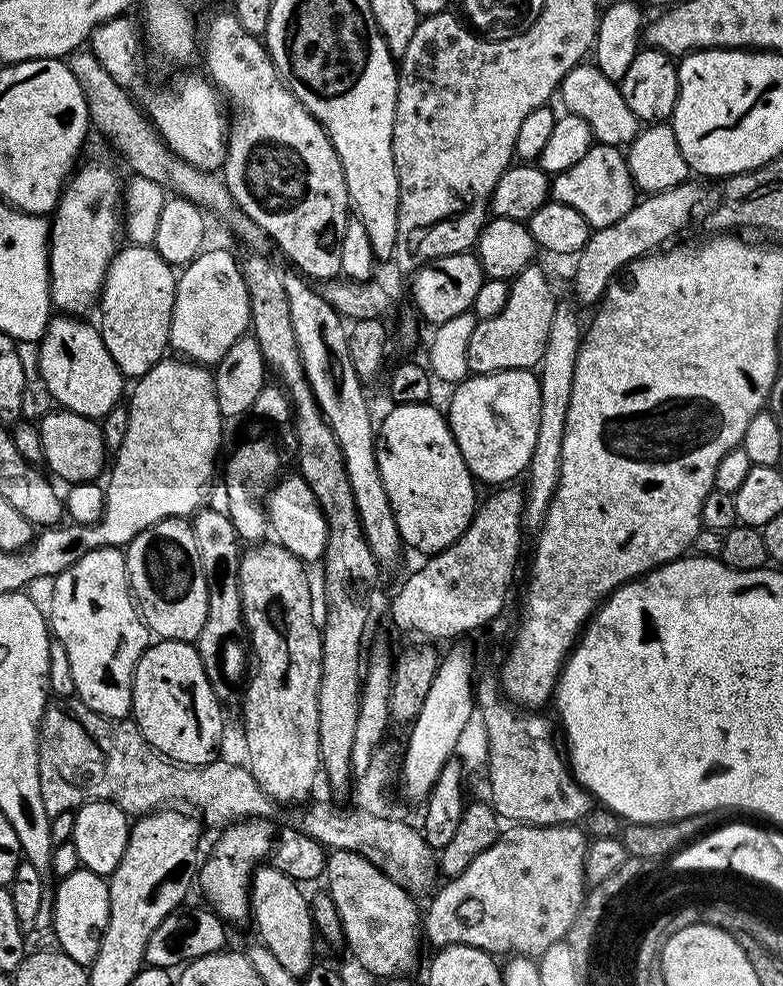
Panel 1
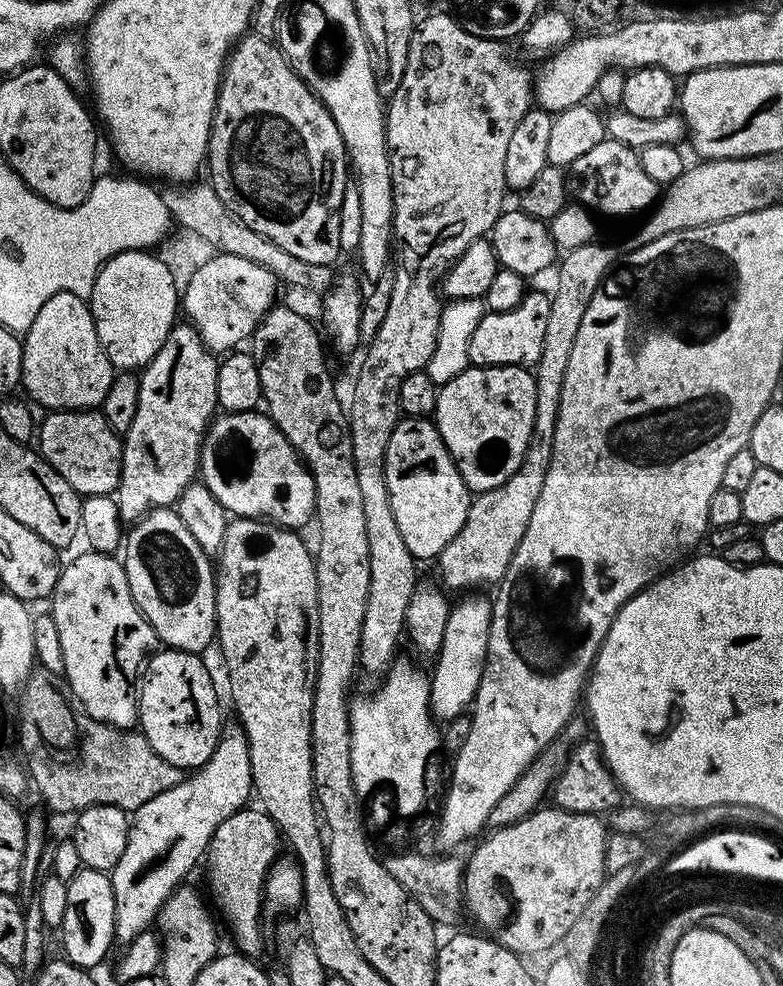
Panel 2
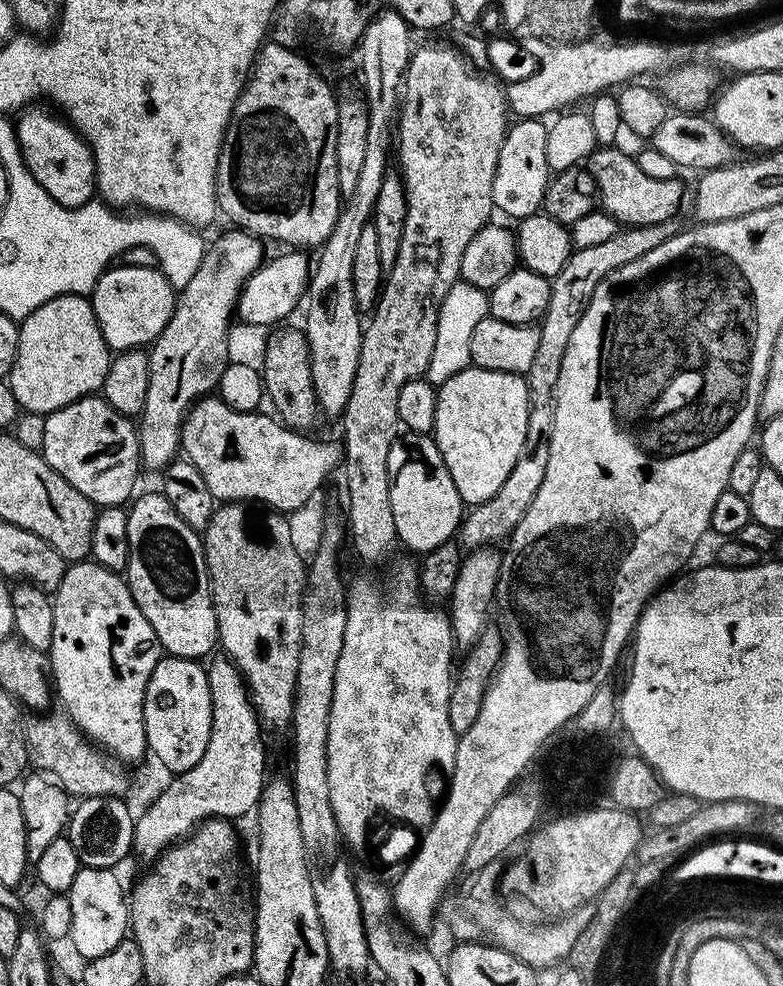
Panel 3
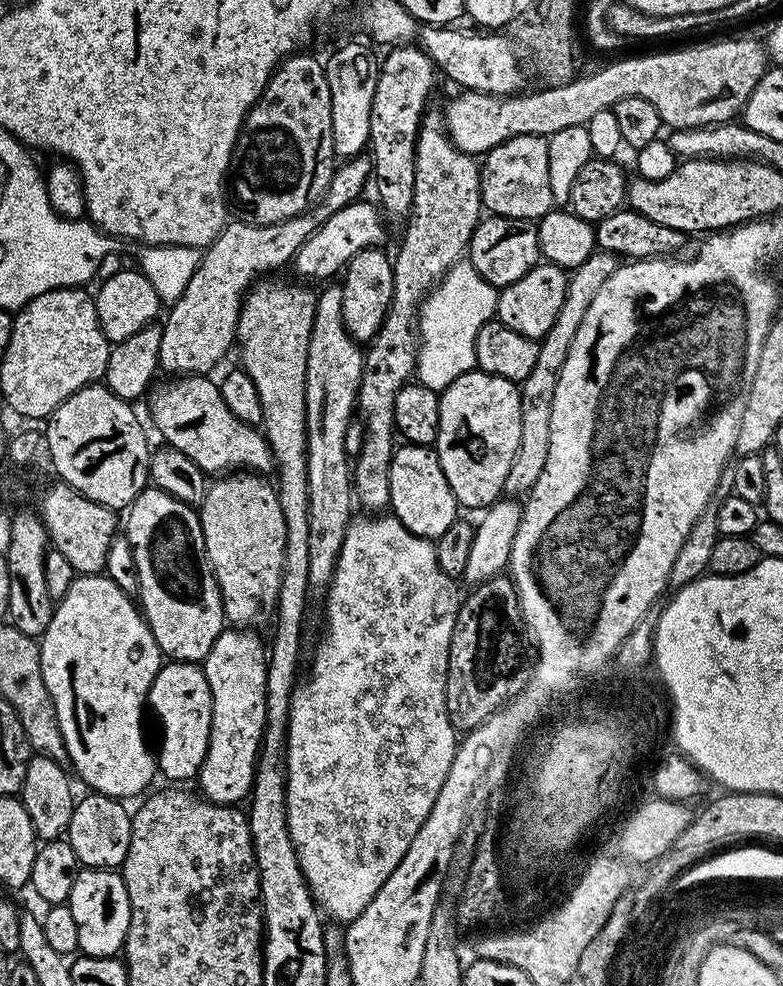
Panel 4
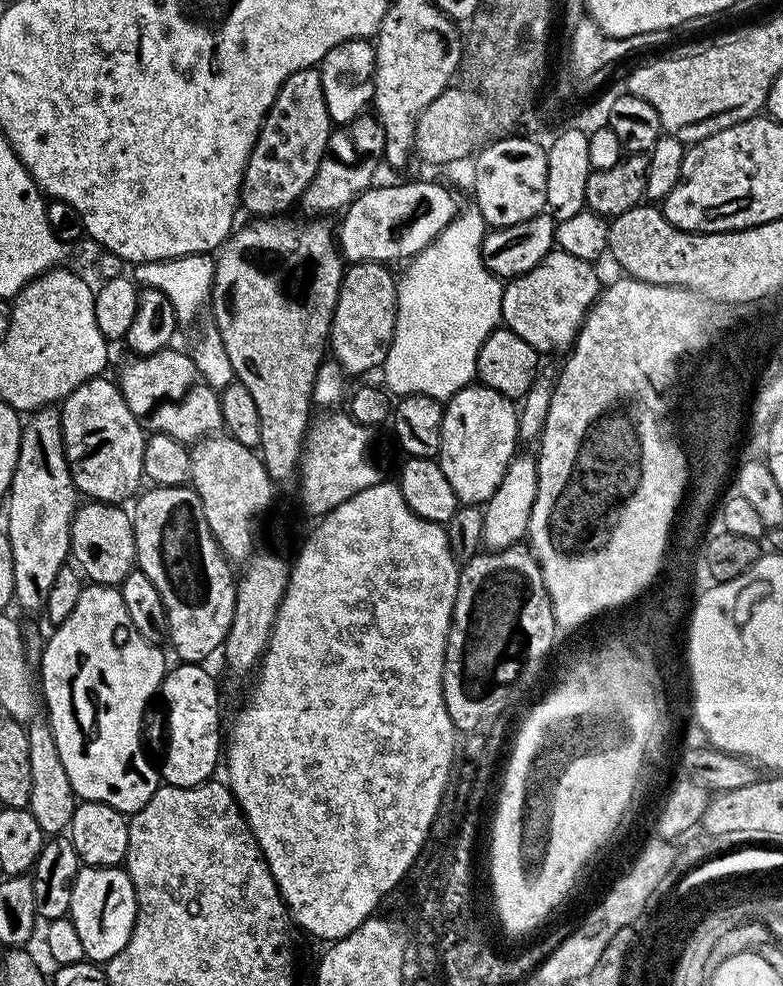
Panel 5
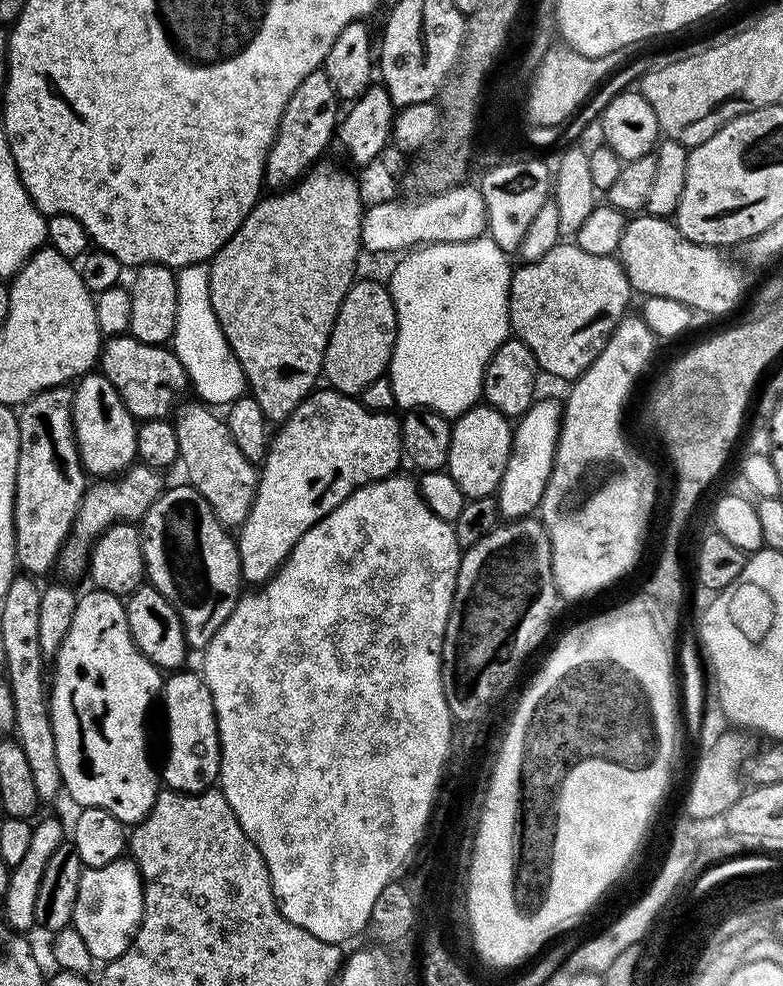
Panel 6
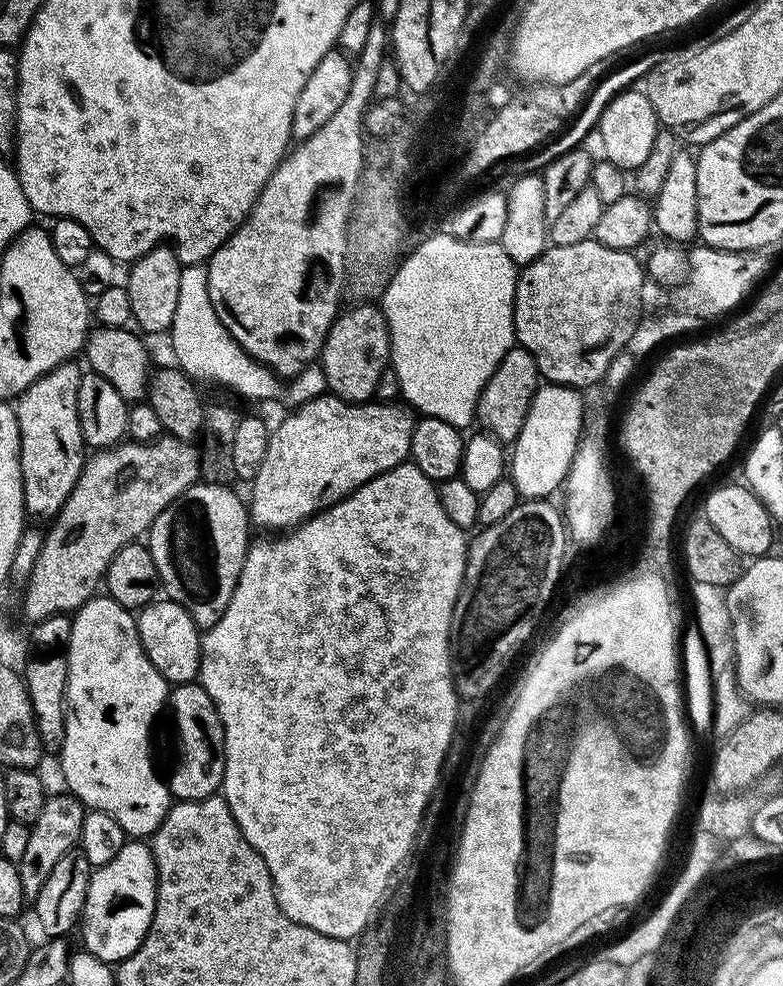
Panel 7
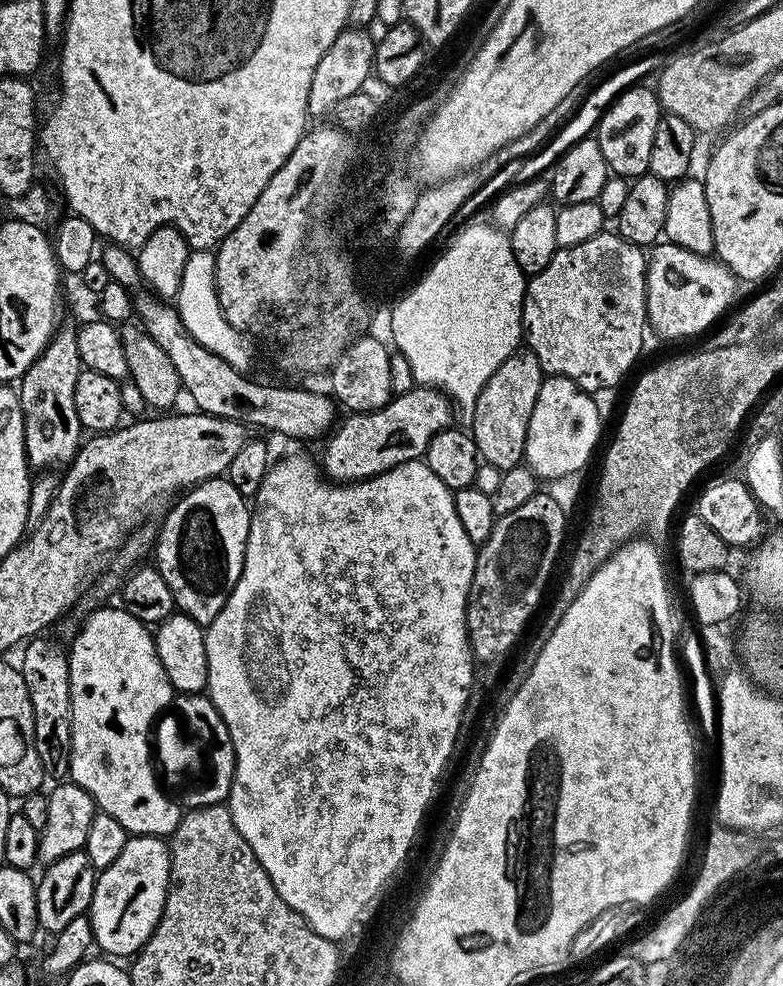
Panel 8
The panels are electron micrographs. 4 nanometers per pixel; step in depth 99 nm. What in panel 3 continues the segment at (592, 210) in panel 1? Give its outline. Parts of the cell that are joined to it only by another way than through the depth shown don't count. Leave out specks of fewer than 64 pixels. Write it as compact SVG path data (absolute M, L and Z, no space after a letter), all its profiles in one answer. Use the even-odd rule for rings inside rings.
M600 146L588 157L586 166L596 183L598 204L603 211L611 214L617 225L650 226L651 224L664 224L673 219L680 208L680 203L685 203L686 192L680 185L679 179L667 180L666 178L650 178L638 167L635 155L626 153L620 146Z

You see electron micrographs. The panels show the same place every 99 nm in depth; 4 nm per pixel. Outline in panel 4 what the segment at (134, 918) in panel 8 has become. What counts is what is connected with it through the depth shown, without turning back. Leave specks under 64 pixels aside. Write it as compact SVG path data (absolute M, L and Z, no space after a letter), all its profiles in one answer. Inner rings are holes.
M84 868L77 871L76 881L67 898L68 909L74 914L74 922L78 922L79 951L85 956L116 956L124 947L130 926L130 898L126 894L124 877L119 871L107 868Z

